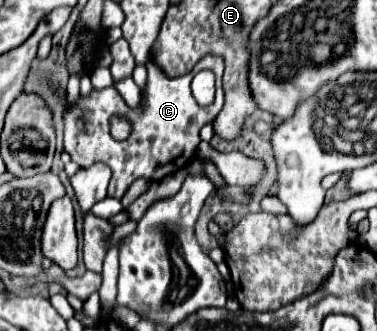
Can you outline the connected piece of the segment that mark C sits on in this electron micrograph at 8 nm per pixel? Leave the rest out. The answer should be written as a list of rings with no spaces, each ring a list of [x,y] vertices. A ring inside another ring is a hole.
[[[207,55],[205,59],[201,59],[193,67],[191,73],[187,73],[185,77],[177,77],[177,79],[167,77],[153,61],[149,61],[147,63],[147,93],[143,97],[143,107],[139,111],[129,109],[115,87],[93,91],[89,97],[81,97],[75,109],[67,109],[65,151],[83,169],[91,167],[93,163],[109,165],[113,171],[109,197],[115,197],[115,199],[121,199],[127,187],[137,177],[159,181],[161,177],[181,169],[185,161],[193,159],[193,155],[196,155],[197,145],[201,142],[199,134],[201,127],[213,121],[223,107],[221,75],[223,75],[223,59],[213,57],[213,55]],[[203,69],[215,71],[217,93],[215,93],[215,103],[209,107],[199,107],[191,95],[191,79],[195,77],[195,73]],[[151,75],[159,75],[159,79]],[[111,117],[123,117],[131,123],[131,135],[125,141],[117,141],[111,137],[109,133]]]

